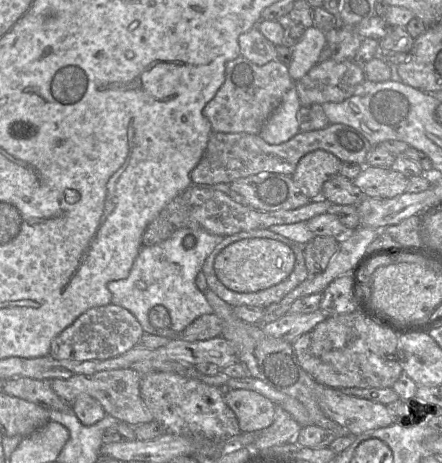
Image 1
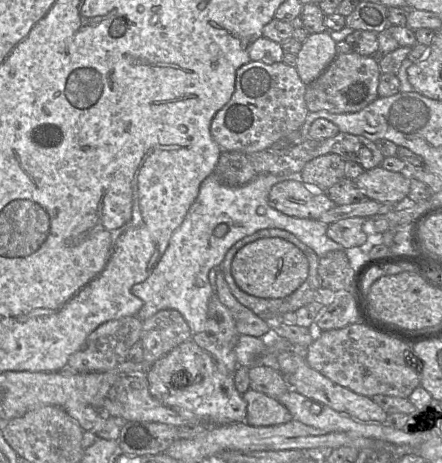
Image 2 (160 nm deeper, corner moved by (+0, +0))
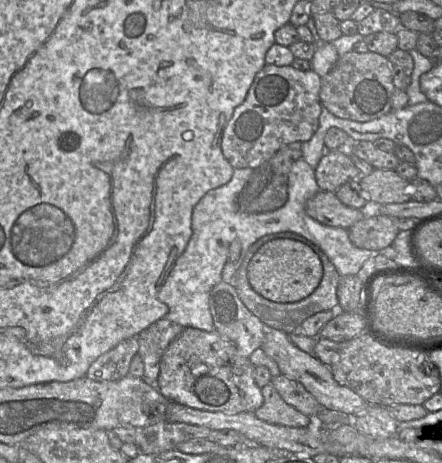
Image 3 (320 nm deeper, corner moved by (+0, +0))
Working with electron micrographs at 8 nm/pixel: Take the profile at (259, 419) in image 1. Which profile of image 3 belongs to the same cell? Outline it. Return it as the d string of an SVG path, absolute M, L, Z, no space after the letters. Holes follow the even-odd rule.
M271 383L261 388L264 402L255 412L255 416L270 424L293 428L307 427L316 423L311 418L287 404Z

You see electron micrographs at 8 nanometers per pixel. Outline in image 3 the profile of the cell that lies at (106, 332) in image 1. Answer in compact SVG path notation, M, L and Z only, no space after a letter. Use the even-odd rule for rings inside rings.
M138 337L120 342L99 356L89 367L86 377L93 381L117 381L129 374L130 363L138 353Z

